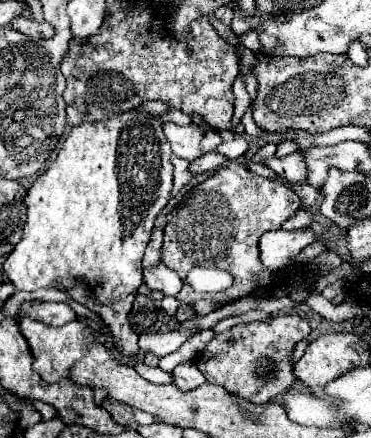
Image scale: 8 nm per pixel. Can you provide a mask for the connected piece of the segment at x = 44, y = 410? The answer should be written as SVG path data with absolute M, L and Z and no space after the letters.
M17 397L17 401L21 401L21 403L31 403L31 405L41 413L41 419L43 419L43 421L49 421L49 419L55 419L55 417L57 417L57 411L55 411L51 405L43 403L43 401L29 401L29 399L19 399L19 397Z

